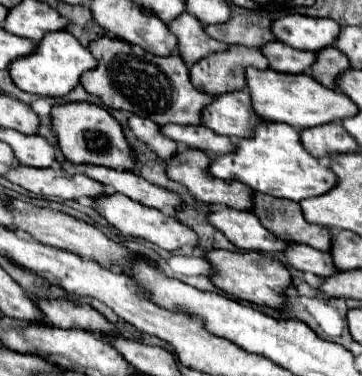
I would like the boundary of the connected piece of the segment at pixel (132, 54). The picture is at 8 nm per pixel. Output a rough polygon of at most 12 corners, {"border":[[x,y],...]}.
{"border":[[111,39],[81,77],[105,107],[201,125],[213,97],[179,55]]}

